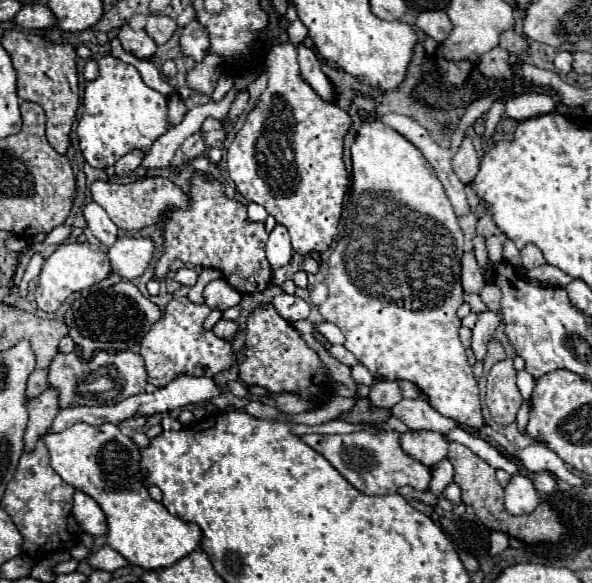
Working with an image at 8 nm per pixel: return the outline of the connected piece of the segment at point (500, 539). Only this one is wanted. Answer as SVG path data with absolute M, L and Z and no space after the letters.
M492 531L490 533L490 553L492 555L496 555L496 553L500 553L500 551L504 551L506 547L508 547L508 535L506 533L502 533L502 531Z

